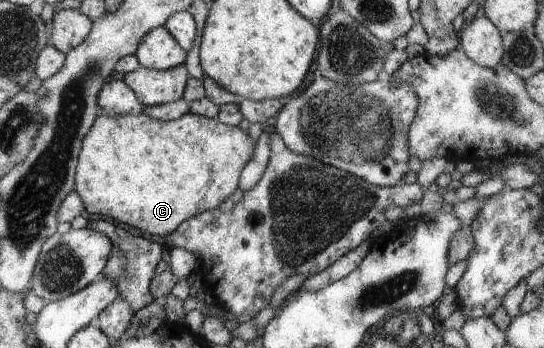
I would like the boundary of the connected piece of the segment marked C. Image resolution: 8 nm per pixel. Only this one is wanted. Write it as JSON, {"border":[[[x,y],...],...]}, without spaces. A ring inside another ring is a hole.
{"border":[[[191,112],[172,121],[151,118],[145,113],[105,116],[98,114],[83,138],[75,173],[74,191],[85,205],[89,218],[111,216],[115,222],[139,228],[145,234],[167,235],[185,220],[205,211],[217,209],[238,188],[241,171],[253,156],[256,141],[240,127],[233,128],[217,118],[197,116]]]}

